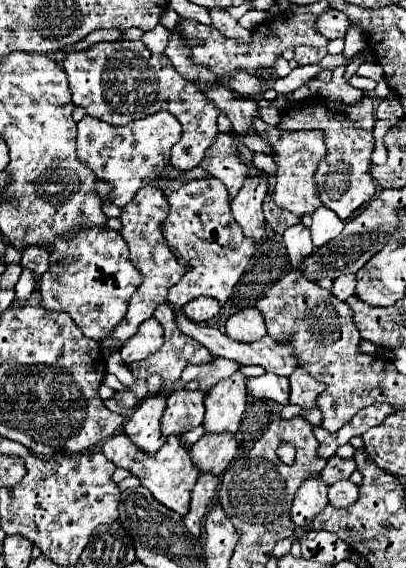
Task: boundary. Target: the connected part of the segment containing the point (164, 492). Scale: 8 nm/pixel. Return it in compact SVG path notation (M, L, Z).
M117 433L113 437L109 437L101 451L105 453L107 459L111 459L117 467L123 467L127 469L131 475L135 475L145 489L151 491L151 495L161 503L165 505L167 509L171 511L177 511L179 515L185 515L189 511L189 495L191 495L191 489L193 485L197 483L199 479L199 469L193 465L191 461L191 453L189 453L189 447L183 445L181 437L177 435L169 435L165 445L155 453L155 455L147 455L143 453L141 449L137 449L135 445L131 445L131 441L127 439L125 433Z

